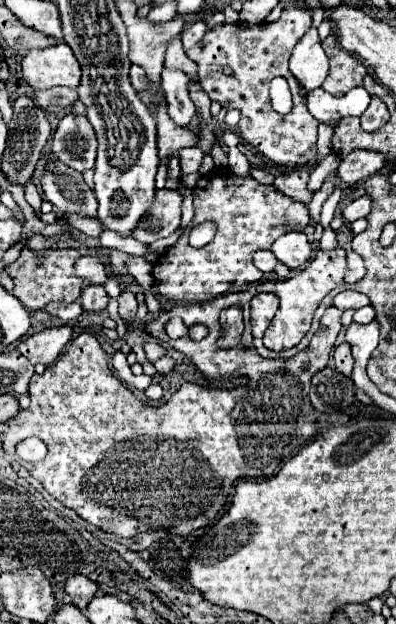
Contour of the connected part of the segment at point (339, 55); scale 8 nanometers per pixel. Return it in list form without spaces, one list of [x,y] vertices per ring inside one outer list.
[[[334,35],[322,41],[322,47],[330,59],[330,73],[324,81],[324,91],[328,91],[334,97],[342,97],[352,87],[362,85],[362,79],[366,75],[366,67],[360,59],[350,55],[348,51],[342,51],[338,47],[338,41]]]

